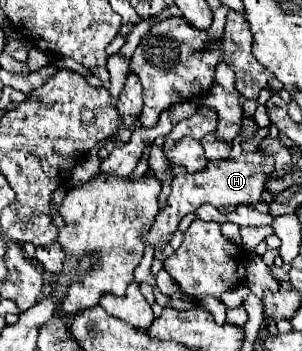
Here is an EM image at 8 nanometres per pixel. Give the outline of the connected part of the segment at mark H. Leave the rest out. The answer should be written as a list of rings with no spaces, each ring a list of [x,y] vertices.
[[[259,151],[253,153],[241,153],[235,161],[209,161],[209,165],[199,173],[187,173],[181,167],[171,167],[173,179],[171,179],[171,193],[167,197],[165,207],[157,213],[153,219],[153,225],[149,233],[143,235],[143,243],[151,247],[159,247],[169,243],[171,235],[177,231],[179,221],[191,213],[197,211],[203,203],[211,203],[213,207],[227,207],[227,205],[245,205],[245,203],[259,203],[263,187],[267,177],[273,173],[273,157],[263,155]]]

